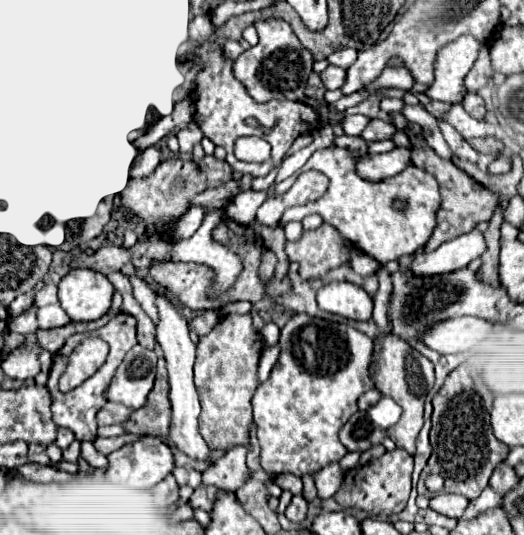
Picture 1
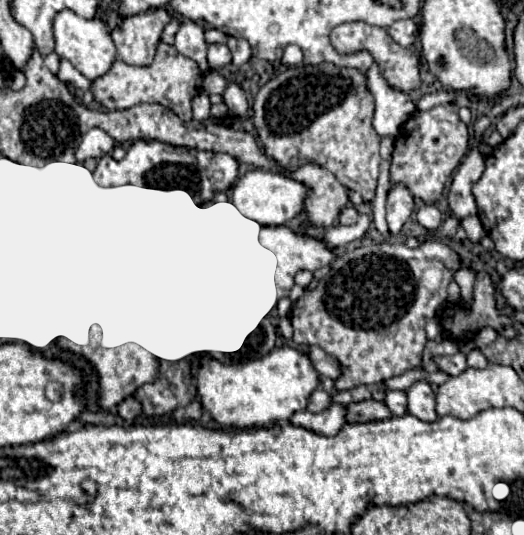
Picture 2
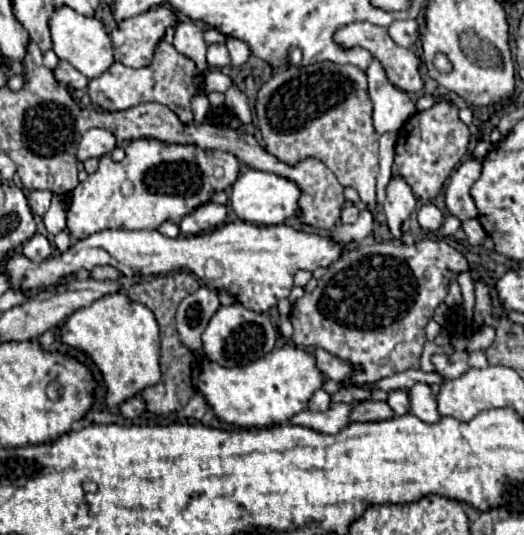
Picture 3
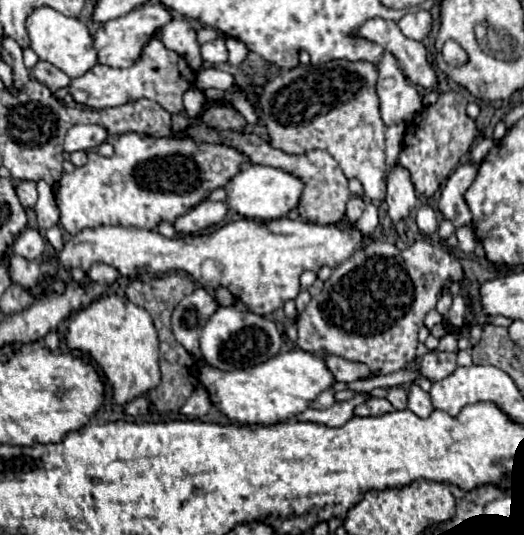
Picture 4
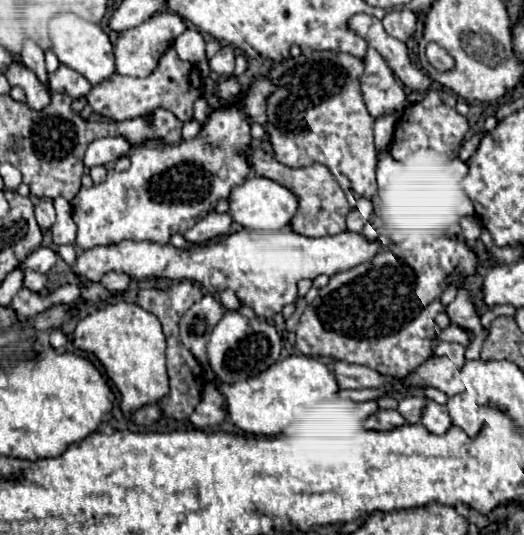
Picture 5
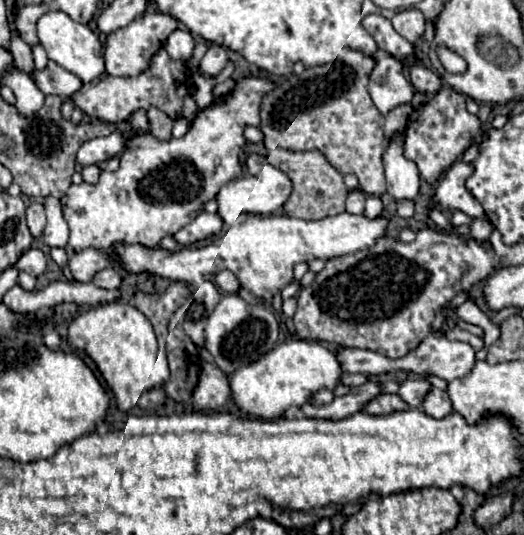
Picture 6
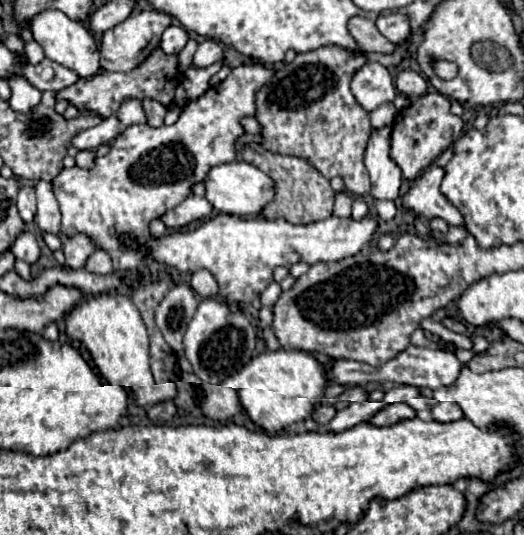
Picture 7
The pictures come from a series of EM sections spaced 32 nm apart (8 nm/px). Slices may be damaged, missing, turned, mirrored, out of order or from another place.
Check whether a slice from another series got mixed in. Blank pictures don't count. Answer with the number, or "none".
1

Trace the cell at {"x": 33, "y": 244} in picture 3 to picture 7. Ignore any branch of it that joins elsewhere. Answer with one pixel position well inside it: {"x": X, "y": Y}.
{"x": 28, "y": 248}

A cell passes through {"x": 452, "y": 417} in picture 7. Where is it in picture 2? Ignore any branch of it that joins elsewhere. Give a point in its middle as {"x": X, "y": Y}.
{"x": 422, "y": 403}

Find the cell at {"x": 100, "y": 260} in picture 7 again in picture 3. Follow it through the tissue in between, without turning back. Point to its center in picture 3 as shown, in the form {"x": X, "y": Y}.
{"x": 102, "y": 273}

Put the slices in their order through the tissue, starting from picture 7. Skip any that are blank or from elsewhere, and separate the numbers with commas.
7, 6, 5, 4, 3, 2

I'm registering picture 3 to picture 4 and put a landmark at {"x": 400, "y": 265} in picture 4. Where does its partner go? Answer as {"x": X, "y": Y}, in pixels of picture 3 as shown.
{"x": 401, "y": 262}

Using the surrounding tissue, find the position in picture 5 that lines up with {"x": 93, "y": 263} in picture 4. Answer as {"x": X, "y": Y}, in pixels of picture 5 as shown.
{"x": 103, "y": 273}

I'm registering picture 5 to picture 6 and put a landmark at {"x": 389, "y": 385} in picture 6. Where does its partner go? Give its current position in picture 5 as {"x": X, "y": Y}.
{"x": 390, "y": 401}

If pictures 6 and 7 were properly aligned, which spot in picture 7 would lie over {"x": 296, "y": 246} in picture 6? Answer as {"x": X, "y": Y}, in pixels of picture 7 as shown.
{"x": 280, "y": 250}

